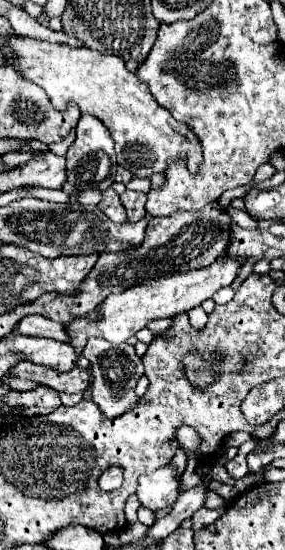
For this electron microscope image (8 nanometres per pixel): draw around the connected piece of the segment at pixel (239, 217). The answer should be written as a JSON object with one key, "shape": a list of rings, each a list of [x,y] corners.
{"shape":[[[233,210],[231,211],[231,218],[234,223],[245,229],[257,229],[257,221],[255,219],[253,220],[246,212]]]}

